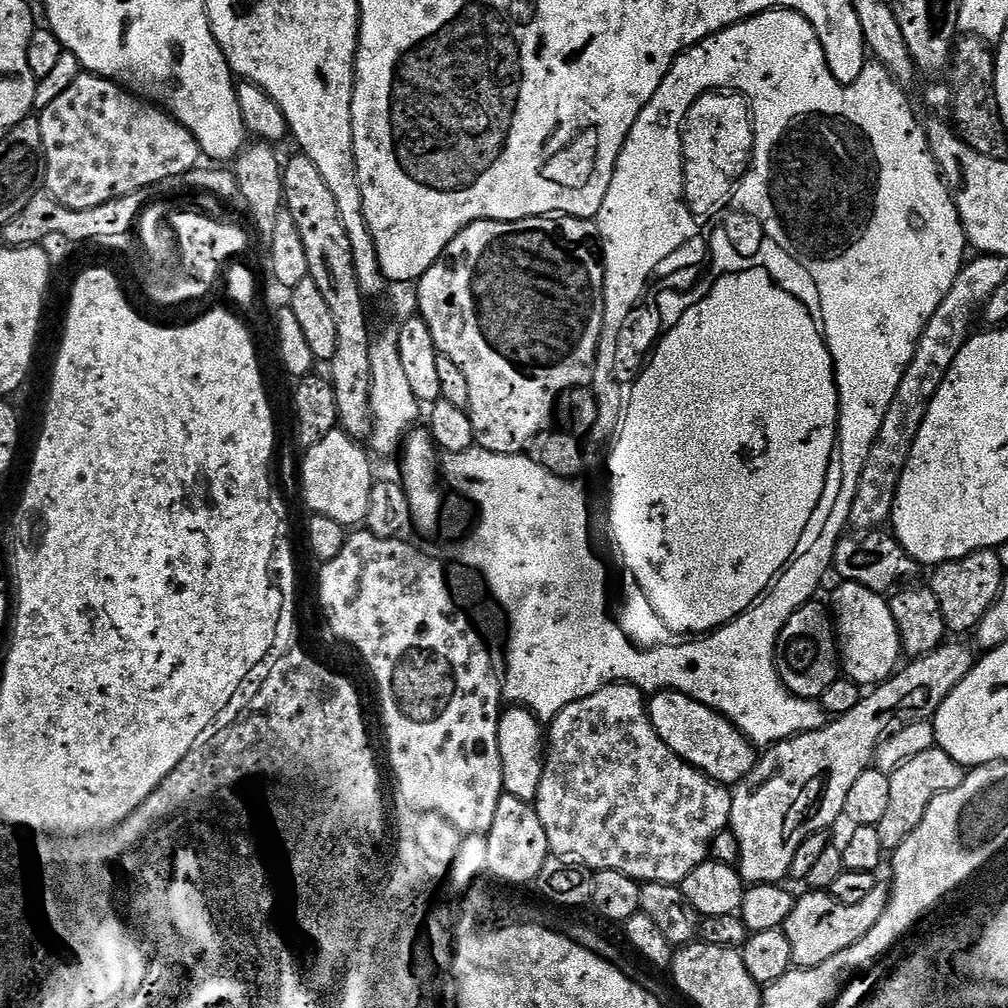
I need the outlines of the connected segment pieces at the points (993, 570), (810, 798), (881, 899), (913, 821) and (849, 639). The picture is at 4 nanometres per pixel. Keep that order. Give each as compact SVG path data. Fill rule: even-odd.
M995 550L972 552L961 560L951 560L935 565L930 581L934 598L938 598L938 610L942 610L945 629L952 632L971 633L986 618L990 606L999 598L1002 586L1006 583L1006 570L998 562Z
M945 642L929 656L913 659L899 669L900 673L897 671L889 675L869 696L867 693L861 698L858 706L850 710L850 714L835 717L828 722L832 724L826 725L825 728L816 726L810 732L791 736L788 740L771 745L765 751L768 753L765 756L763 753L757 759L755 770L731 789L730 830L738 838L738 871L742 879L749 885L780 884L784 880L787 881L798 848L816 833L830 829L828 827L836 819L839 821L843 817L846 794L850 794L850 786L854 786L858 774L862 774L873 763L886 734L899 732L907 724L916 724L920 720L931 721L946 697L962 682L962 678L966 678L966 674L970 674L973 663L974 655L972 656L966 645Z
M878 886L874 894L866 898L866 902L858 902L858 906L846 906L824 890L808 890L805 893L804 897L801 895L797 899L794 910L790 910L790 918L786 918L783 926L786 938L790 938L792 963L797 968L818 966L826 962L826 958L842 954L842 950L854 946L854 942L870 934L878 918L882 918L890 895L887 887Z
M938 746L922 750L922 754L914 754L914 758L894 769L890 773L890 803L882 822L875 826L885 853L891 854L898 846L902 846L902 842L906 842L906 838L918 830L918 822L922 822L926 810L930 810L930 802L934 802L938 794L946 794L946 790L962 786L965 775L964 765L954 762L954 758L950 758L950 754Z
M847 582L837 585L832 592L830 612L834 617L839 659L843 667L869 668L877 672L880 678L887 677L893 671L892 664L899 665L902 660L898 626L894 622L888 600L881 593L866 590L864 586Z

